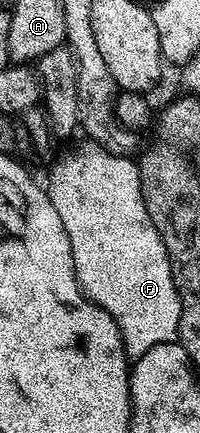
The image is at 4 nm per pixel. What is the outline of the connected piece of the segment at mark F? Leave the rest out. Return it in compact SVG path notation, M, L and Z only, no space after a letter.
M86 141L83 147L60 156L58 160L55 158L49 164L50 172L44 178L44 186L56 213L60 213L60 221L64 221L64 233L68 233L68 245L72 245L72 261L82 292L116 321L127 360L133 361L156 345L177 340L182 306L164 241L160 233L156 233L148 209L144 209L138 164L133 158L125 159L114 153L101 143Z

